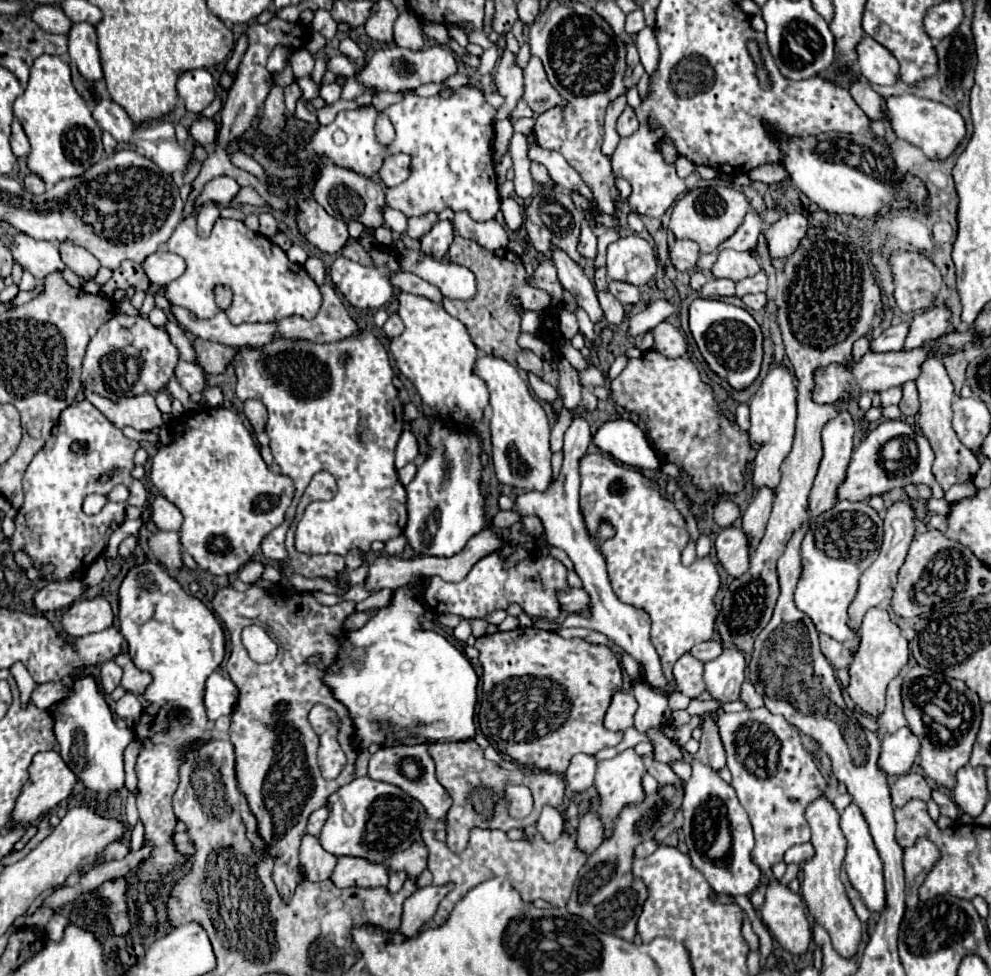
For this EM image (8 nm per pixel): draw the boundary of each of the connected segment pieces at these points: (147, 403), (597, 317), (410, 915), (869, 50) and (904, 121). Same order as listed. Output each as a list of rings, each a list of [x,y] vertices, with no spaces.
[[[84,391],[88,401],[100,409],[116,427],[134,427],[138,431],[152,431],[156,427],[164,427],[164,419],[160,409],[156,407],[156,401],[152,395],[140,395],[140,397],[122,397],[118,403],[112,403],[110,399],[98,397],[92,391]]]
[[[550,247],[548,257],[558,271],[558,281],[562,283],[562,287],[576,297],[578,305],[588,313],[592,323],[600,323],[604,319],[604,311],[598,305],[594,283],[586,277],[584,269],[574,263],[564,251],[560,251],[560,247]]]
[[[428,885],[424,889],[414,891],[406,901],[404,901],[404,911],[402,911],[402,921],[400,921],[400,933],[404,937],[414,937],[420,927],[432,919],[432,915],[436,913],[438,903],[446,897],[446,893],[452,889],[452,885],[444,885],[444,887],[434,887]]]
[[[868,35],[858,45],[858,67],[872,85],[894,85],[898,81],[896,57]]]
[[[902,95],[902,97],[888,97],[884,107],[896,137],[922,149],[928,159],[946,159],[966,135],[962,115],[944,103],[922,99],[916,95]]]

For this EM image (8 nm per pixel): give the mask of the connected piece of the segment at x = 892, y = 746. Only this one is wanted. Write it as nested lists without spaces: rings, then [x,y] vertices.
[[[902,727],[900,731],[886,735],[882,739],[878,767],[882,769],[884,775],[900,777],[900,775],[908,773],[908,769],[914,765],[918,753],[920,753],[918,737],[912,735],[908,727]]]

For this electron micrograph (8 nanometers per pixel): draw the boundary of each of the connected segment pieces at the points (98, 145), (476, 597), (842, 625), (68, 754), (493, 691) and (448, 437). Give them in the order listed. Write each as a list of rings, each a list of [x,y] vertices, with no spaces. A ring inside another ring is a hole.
[[[42,55],[34,61],[30,67],[30,81],[26,91],[14,101],[14,117],[22,123],[28,141],[30,141],[30,153],[28,153],[28,169],[38,175],[46,185],[54,185],[68,177],[78,177],[84,171],[88,171],[94,163],[98,163],[104,155],[100,133],[96,119],[92,119],[92,111],[88,103],[76,93],[72,81],[70,81],[70,67],[62,57],[56,55]]]
[[[492,553],[480,559],[472,567],[472,571],[458,583],[448,583],[440,577],[428,577],[424,587],[424,601],[428,609],[434,615],[454,613],[464,619],[474,619],[498,609],[506,609],[510,603],[518,603],[530,617],[546,617],[550,621],[556,621],[560,617],[560,603],[556,599],[556,591],[566,589],[568,583],[566,567],[558,559],[528,557],[524,561],[518,561],[510,571],[504,571],[502,565],[504,561],[498,557],[498,553]]]
[[[838,501],[832,509],[820,513],[808,527],[802,541],[802,573],[794,591],[796,607],[804,611],[816,625],[818,633],[826,633],[836,641],[852,641],[854,631],[848,627],[848,605],[856,597],[858,579],[880,551],[882,519],[868,501]]]
[[[78,675],[70,695],[50,711],[56,721],[54,733],[64,763],[68,763],[72,773],[84,783],[86,789],[96,793],[96,801],[102,803],[114,791],[120,791],[124,787],[124,749],[134,739],[134,733],[130,729],[116,727],[110,707],[98,691],[96,679]]]
[[[518,627],[514,631],[496,631],[494,635],[482,635],[482,637],[476,639],[474,647],[480,651],[478,659],[480,659],[482,669],[484,669],[484,675],[482,675],[482,697],[478,701],[478,725],[480,725],[482,733],[484,733],[484,737],[488,737],[502,755],[510,757],[512,761],[516,761],[520,765],[528,765],[528,767],[534,767],[534,769],[540,769],[540,771],[564,775],[572,755],[576,755],[576,753],[596,755],[600,749],[614,747],[614,745],[618,745],[622,741],[622,731],[614,733],[614,731],[608,731],[602,725],[606,709],[608,709],[608,705],[612,701],[612,695],[622,689],[622,669],[620,669],[620,663],[618,663],[616,655],[608,647],[590,645],[584,639],[564,639],[558,633],[536,629],[536,627]]]
[[[434,419],[428,447],[428,461],[418,467],[414,481],[406,485],[408,525],[404,535],[416,555],[452,557],[462,551],[472,535],[486,527],[486,499],[480,491],[482,443],[476,433],[450,429],[440,419]]]

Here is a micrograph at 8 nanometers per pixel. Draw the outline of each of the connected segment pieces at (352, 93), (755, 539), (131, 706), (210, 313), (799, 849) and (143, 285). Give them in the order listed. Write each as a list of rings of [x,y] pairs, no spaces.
[[[353,76],[347,78],[347,81],[343,86],[340,98],[345,100],[354,100],[357,96],[365,92],[370,93],[371,95],[375,95],[377,93],[375,89],[368,88],[359,83]]]
[[[762,487],[756,497],[752,499],[750,507],[744,513],[742,519],[742,527],[750,539],[750,545],[756,547],[764,535],[764,527],[768,523],[770,511],[772,511],[772,503],[774,503],[774,495],[776,491],[768,491],[768,487]]]
[[[126,693],[120,701],[116,701],[116,709],[114,711],[132,729],[138,723],[140,715],[142,715],[142,705],[140,705],[140,701],[138,701],[138,697],[134,693]]]
[[[188,217],[176,227],[172,237],[168,239],[168,251],[182,255],[188,267],[186,267],[186,273],[172,283],[162,286],[157,293],[166,297],[172,304],[188,307],[198,317],[214,317],[220,311],[216,307],[216,301],[214,301],[214,285],[220,285],[220,283],[228,285],[234,293],[232,307],[228,309],[228,319],[234,325],[282,321],[282,319],[292,317],[292,315],[312,319],[316,315],[316,311],[320,309],[320,303],[322,303],[320,289],[314,283],[314,279],[306,273],[304,265],[290,263],[290,259],[286,257],[286,253],[280,247],[276,247],[268,237],[250,231],[242,221],[218,219],[214,229],[212,229],[212,235],[208,239],[202,239],[196,235],[196,219]]]
[[[802,843],[802,845],[796,845],[796,847],[788,849],[784,861],[786,861],[788,865],[790,865],[790,863],[804,863],[804,861],[808,861],[812,855],[814,855],[812,843]]]
[[[124,261],[112,275],[112,279],[100,287],[100,291],[104,295],[112,295],[116,289],[136,289],[136,291],[148,291],[148,287],[152,285],[152,281],[148,279],[148,275],[144,273],[142,265],[132,263],[132,261]]]

